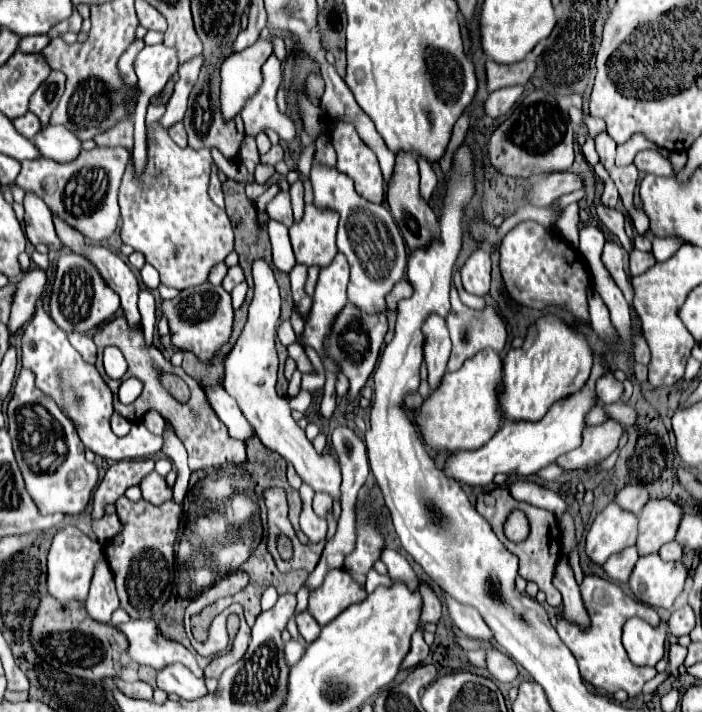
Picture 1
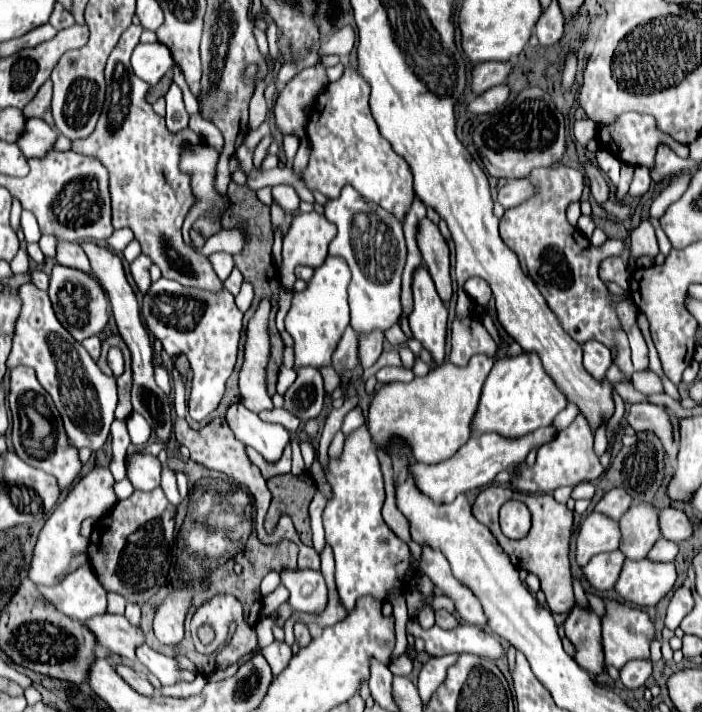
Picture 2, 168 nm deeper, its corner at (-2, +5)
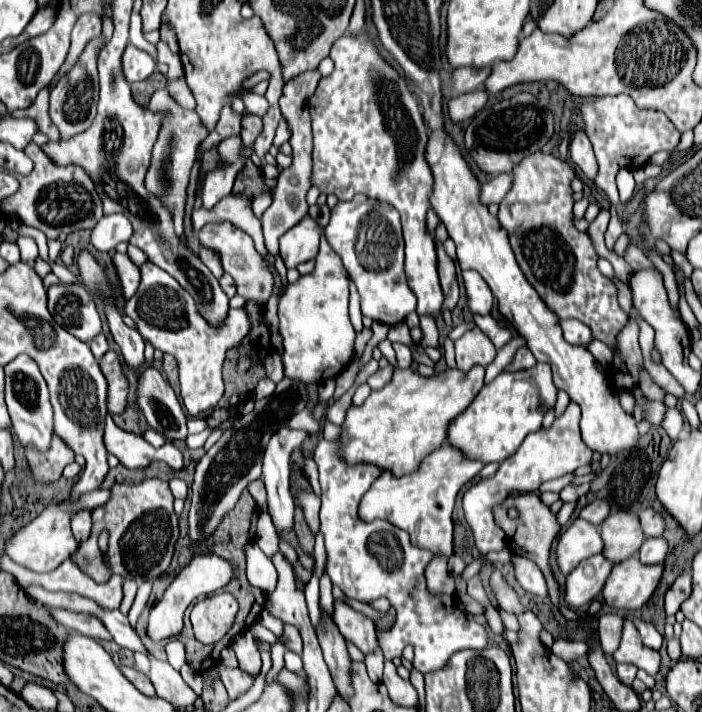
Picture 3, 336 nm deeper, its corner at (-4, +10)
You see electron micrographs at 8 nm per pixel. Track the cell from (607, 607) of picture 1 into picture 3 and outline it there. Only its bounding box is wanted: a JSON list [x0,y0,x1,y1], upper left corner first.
[615,622,661,676]

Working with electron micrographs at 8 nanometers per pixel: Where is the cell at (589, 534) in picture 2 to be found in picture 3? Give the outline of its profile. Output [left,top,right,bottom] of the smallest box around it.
[555,518,603,576]

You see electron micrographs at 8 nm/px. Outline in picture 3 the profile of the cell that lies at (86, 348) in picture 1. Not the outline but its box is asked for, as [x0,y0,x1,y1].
[89,334,109,360]

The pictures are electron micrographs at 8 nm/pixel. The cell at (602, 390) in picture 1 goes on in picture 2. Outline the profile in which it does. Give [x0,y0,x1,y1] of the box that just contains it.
[583,341,613,381]

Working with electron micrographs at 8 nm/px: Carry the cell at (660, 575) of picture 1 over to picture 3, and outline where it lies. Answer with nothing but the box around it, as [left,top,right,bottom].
[601,556,661,610]

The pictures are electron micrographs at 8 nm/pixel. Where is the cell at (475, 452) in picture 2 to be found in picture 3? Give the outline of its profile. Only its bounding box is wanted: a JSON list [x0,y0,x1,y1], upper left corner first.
[359,444,483,556]

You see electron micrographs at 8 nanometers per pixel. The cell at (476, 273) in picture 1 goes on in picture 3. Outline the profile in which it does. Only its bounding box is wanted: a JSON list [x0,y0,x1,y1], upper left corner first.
[463,270,493,316]

